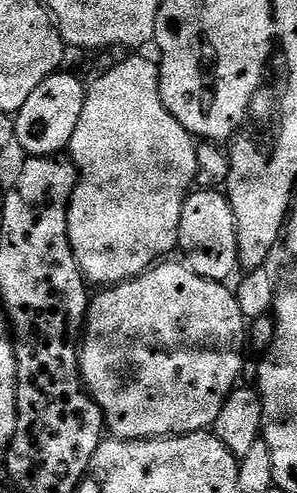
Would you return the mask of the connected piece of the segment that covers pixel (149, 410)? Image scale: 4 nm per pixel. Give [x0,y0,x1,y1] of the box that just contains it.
[78,262,248,440]

